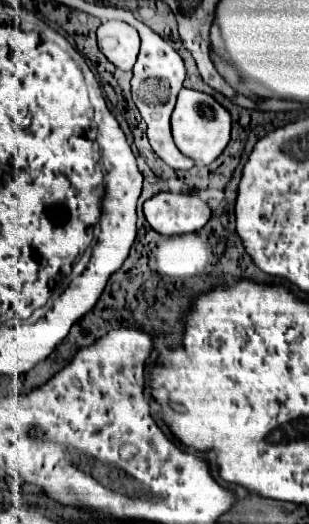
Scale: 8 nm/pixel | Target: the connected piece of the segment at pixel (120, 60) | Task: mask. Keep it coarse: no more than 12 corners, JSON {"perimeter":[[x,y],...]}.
{"perimeter":[[121,21],[97,29],[101,53],[131,71],[139,35]]}

